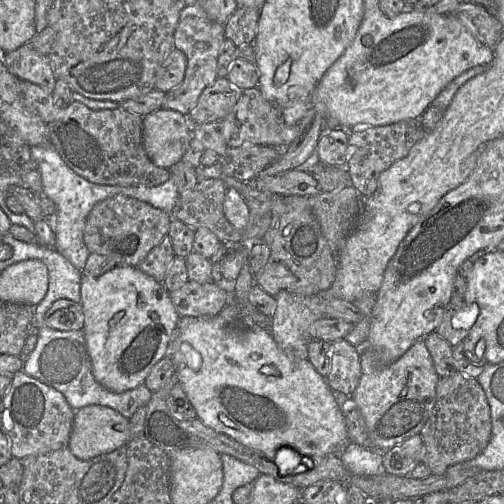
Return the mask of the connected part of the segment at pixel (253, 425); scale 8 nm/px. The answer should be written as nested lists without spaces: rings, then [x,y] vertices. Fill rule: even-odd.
[[[220,315],[212,317],[182,317],[179,319],[176,333],[169,345],[170,357],[179,384],[196,412],[196,418],[218,433],[225,434],[237,442],[263,453],[273,459],[280,448],[292,451],[299,459],[304,457],[322,458],[328,455],[339,455],[348,443],[348,434],[343,414],[334,398],[333,390],[326,379],[320,376],[308,359],[293,361],[279,347],[270,331],[263,329],[236,329],[230,326]]]

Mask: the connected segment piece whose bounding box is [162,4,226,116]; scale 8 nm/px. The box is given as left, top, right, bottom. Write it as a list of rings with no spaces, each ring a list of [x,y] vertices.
[[[202,4],[186,5],[181,10],[174,32],[174,45],[176,49],[186,55],[187,67],[183,82],[177,88],[166,93],[162,108],[174,110],[188,116],[190,111],[197,105],[203,90],[213,85],[218,78],[218,56],[225,40],[225,26],[211,21]]]

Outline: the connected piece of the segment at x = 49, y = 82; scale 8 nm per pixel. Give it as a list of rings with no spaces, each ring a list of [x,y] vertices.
[[[28,42],[18,49],[5,53],[3,62],[8,70],[21,80],[41,86],[53,93],[56,77],[48,55],[35,50]]]

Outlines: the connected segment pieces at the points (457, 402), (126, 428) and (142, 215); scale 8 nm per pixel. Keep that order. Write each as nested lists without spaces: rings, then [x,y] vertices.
[[[458,371],[439,378],[435,405],[420,435],[424,444],[421,463],[429,468],[431,475],[445,474],[450,466],[480,454],[491,438],[491,418],[486,395],[477,379]]]
[[[90,405],[75,412],[68,448],[79,460],[88,461],[126,446],[131,440],[130,420],[119,412]]]
[[[118,194],[98,202],[89,212],[83,240],[90,253],[112,258],[117,265],[136,267],[168,235],[171,215],[138,199]]]

